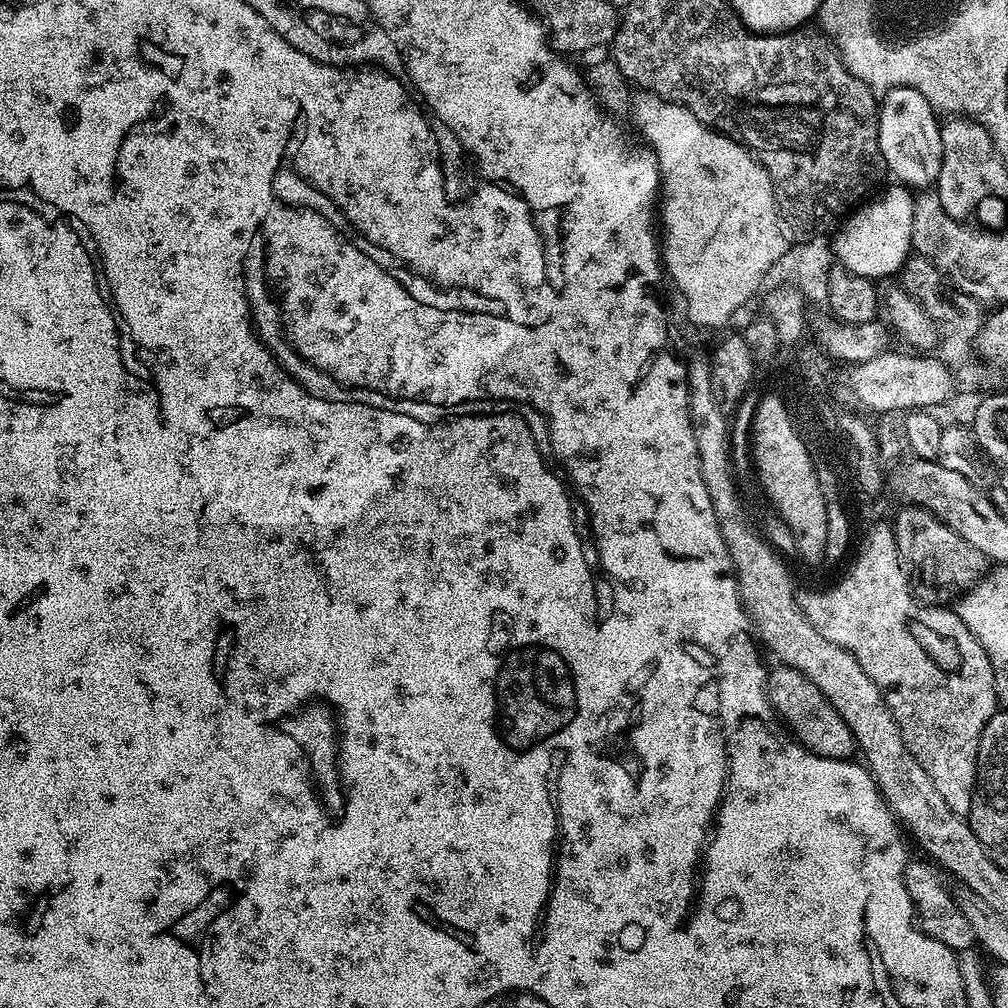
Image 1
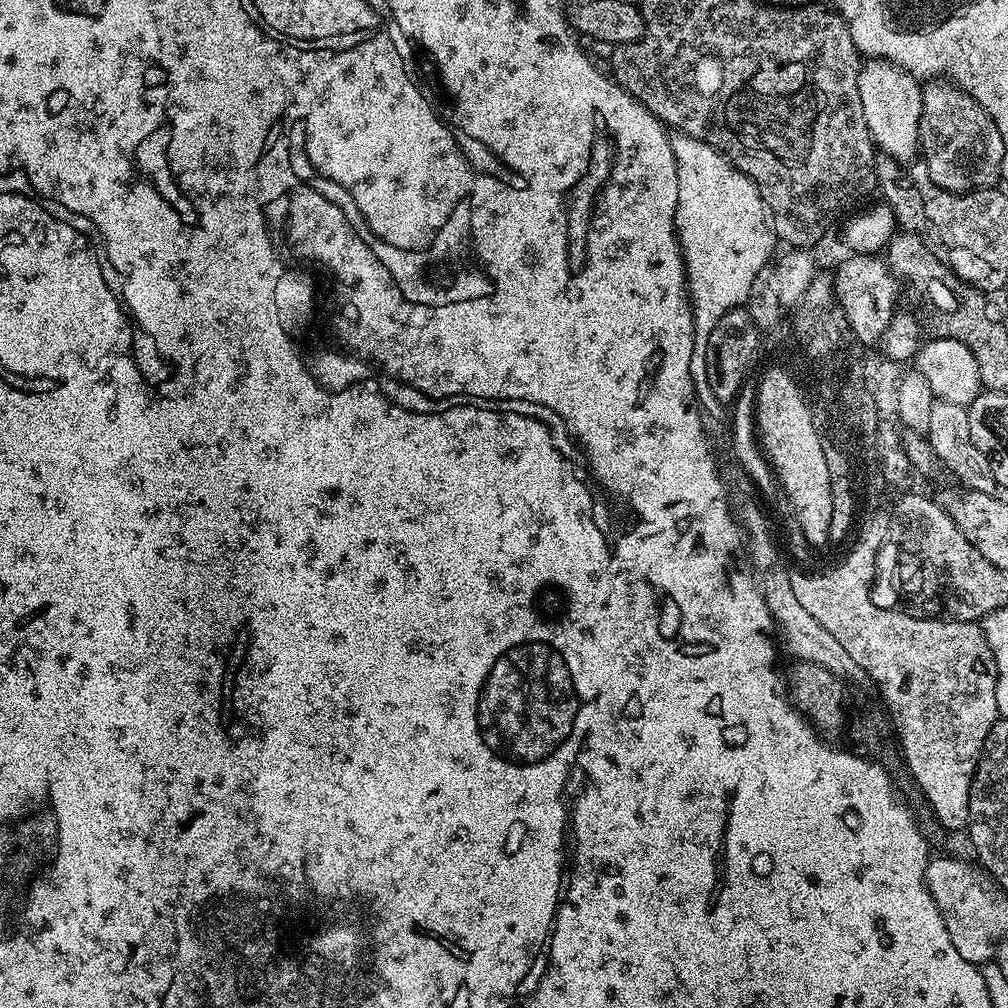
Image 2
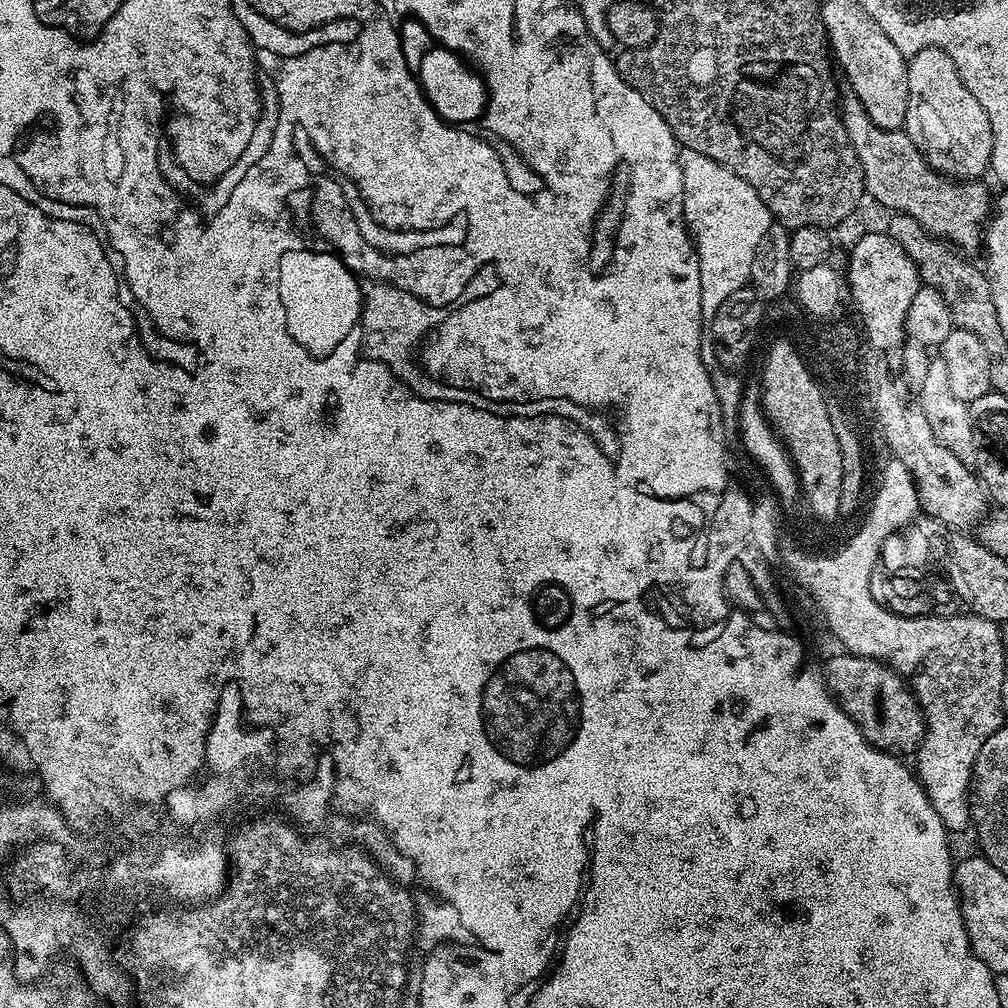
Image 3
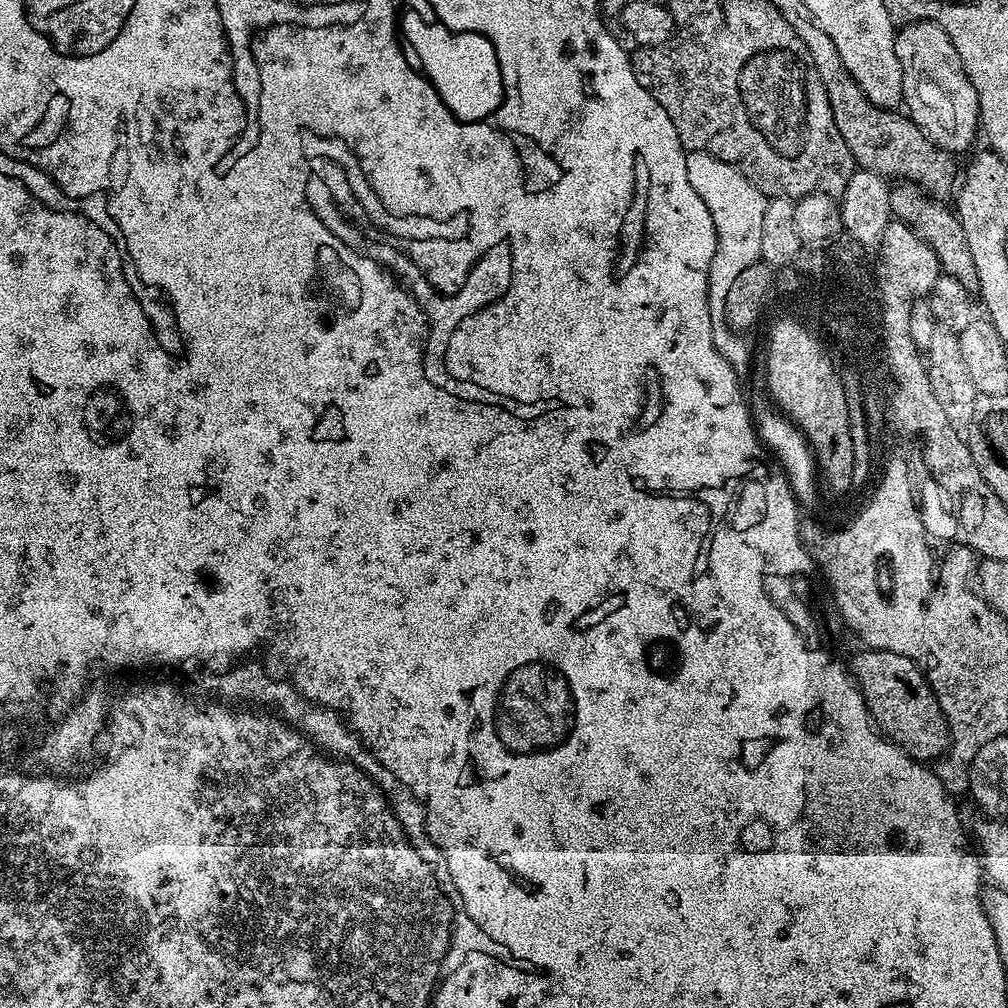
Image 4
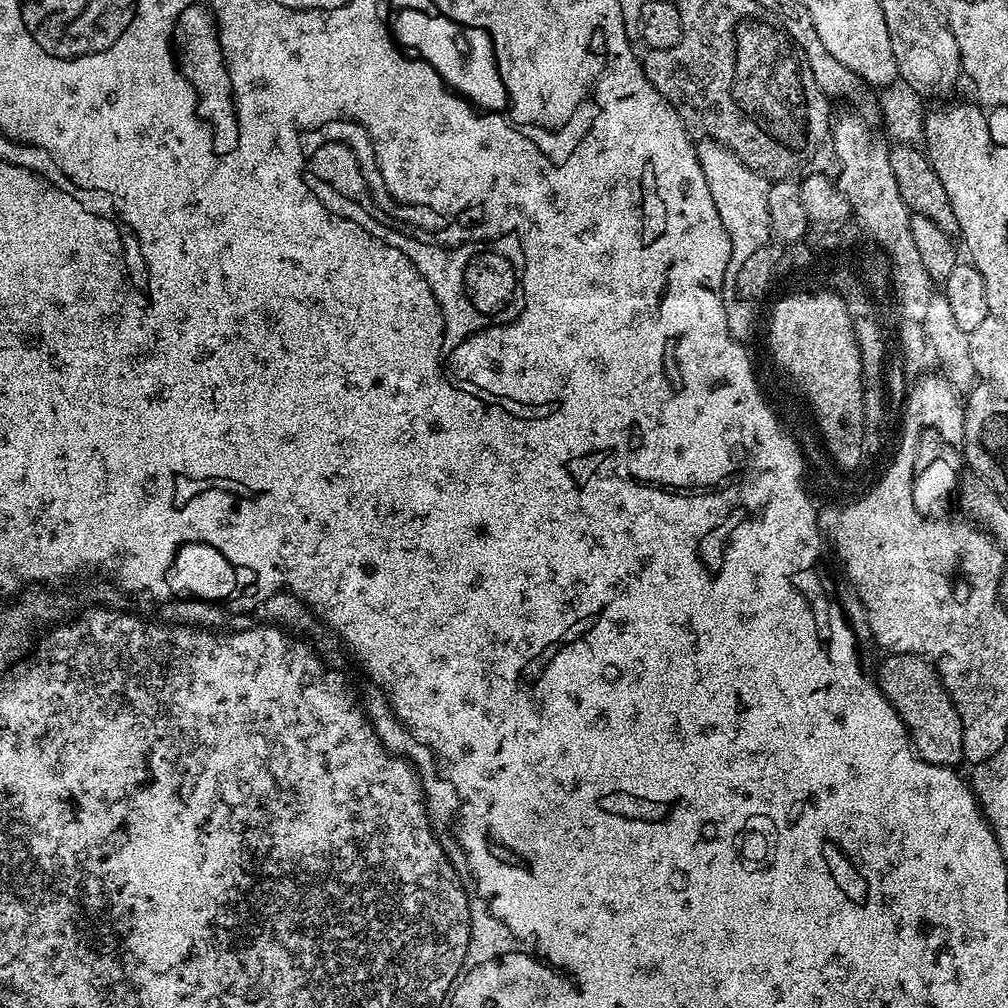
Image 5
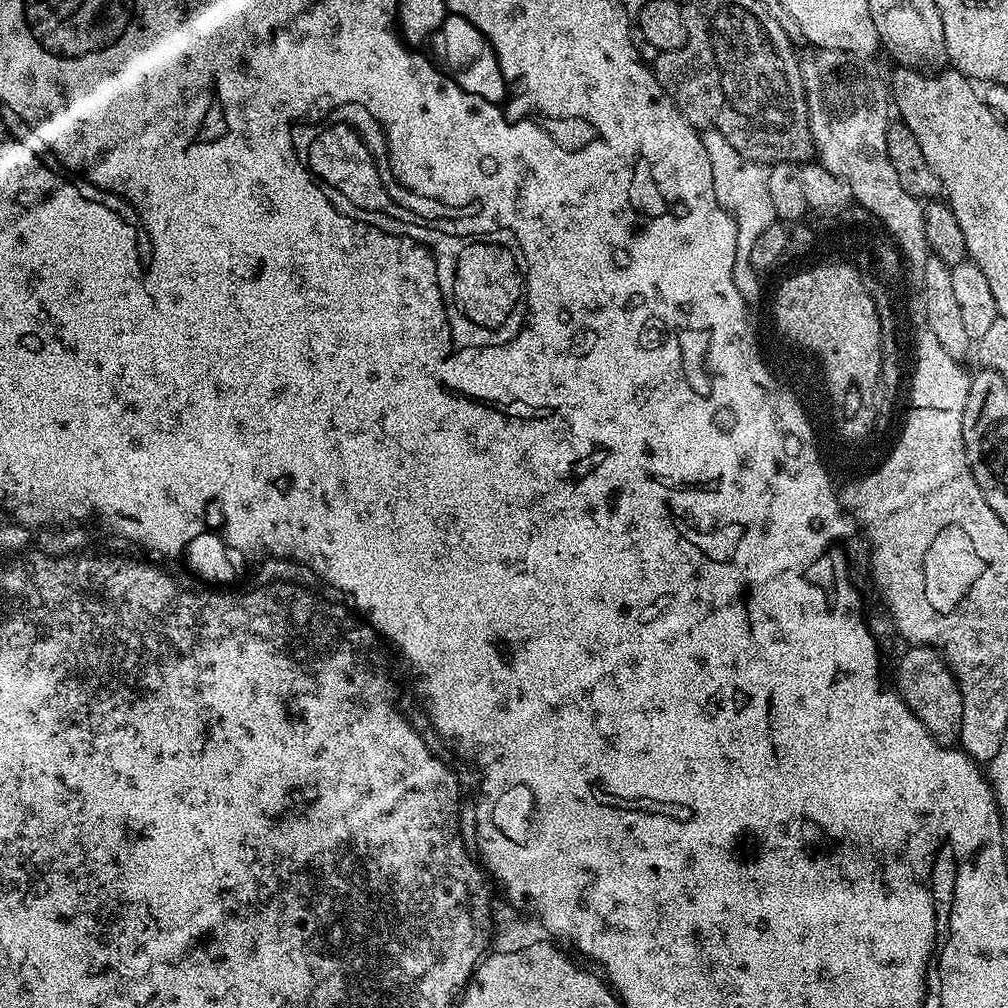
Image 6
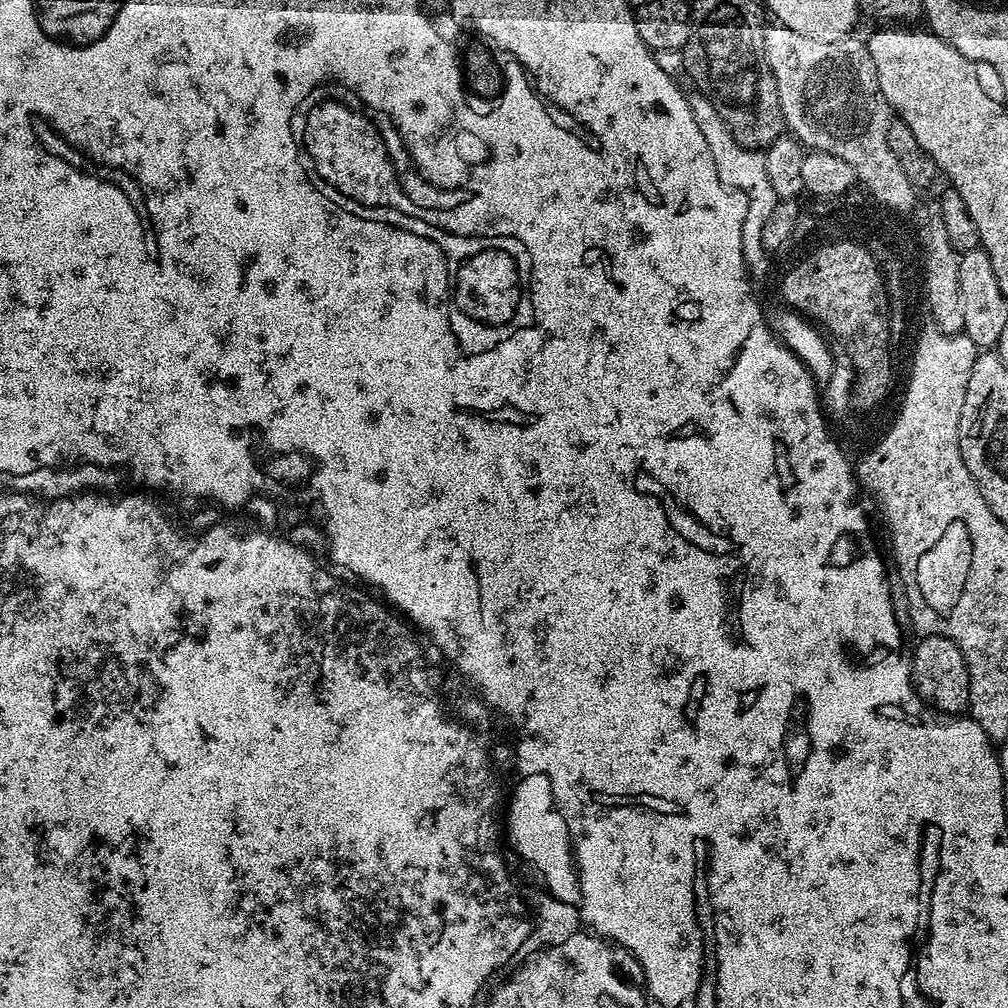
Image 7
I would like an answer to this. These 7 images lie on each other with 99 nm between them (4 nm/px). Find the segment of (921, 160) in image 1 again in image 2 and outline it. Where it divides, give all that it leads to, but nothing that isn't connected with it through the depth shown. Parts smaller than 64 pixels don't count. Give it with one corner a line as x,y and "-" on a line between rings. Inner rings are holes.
868,58
860,65
858,74
858,94
862,98
862,114
866,114
866,126
872,136
872,142
885,157
909,162
917,159
920,152
920,119
922,118
922,84
917,77
911,76
897,64
890,64
887,60

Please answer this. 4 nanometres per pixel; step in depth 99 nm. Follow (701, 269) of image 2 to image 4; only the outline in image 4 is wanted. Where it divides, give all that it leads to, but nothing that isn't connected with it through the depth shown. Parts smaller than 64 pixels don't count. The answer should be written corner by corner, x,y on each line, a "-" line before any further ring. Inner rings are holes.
705,152
687,153
686,175
690,178
690,186
694,186
694,194
702,198
706,210
710,210
710,218
714,218
716,253
710,262
708,275
708,305
712,314
720,309
725,293
738,274
760,260
762,214
766,214
768,200
734,166

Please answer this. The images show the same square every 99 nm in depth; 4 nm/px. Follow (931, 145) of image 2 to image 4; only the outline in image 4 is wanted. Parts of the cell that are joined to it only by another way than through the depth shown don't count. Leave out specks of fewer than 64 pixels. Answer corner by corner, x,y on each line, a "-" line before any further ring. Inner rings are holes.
913,20
897,31
894,54
898,54
898,62
902,66
902,104
908,119
914,121
924,131
925,136
944,152
959,154
966,151
975,142
976,132
978,136
981,131
980,103
962,66
962,58
958,58
958,50
954,50
950,42
950,34
946,34
946,30
942,30
942,26
932,20

